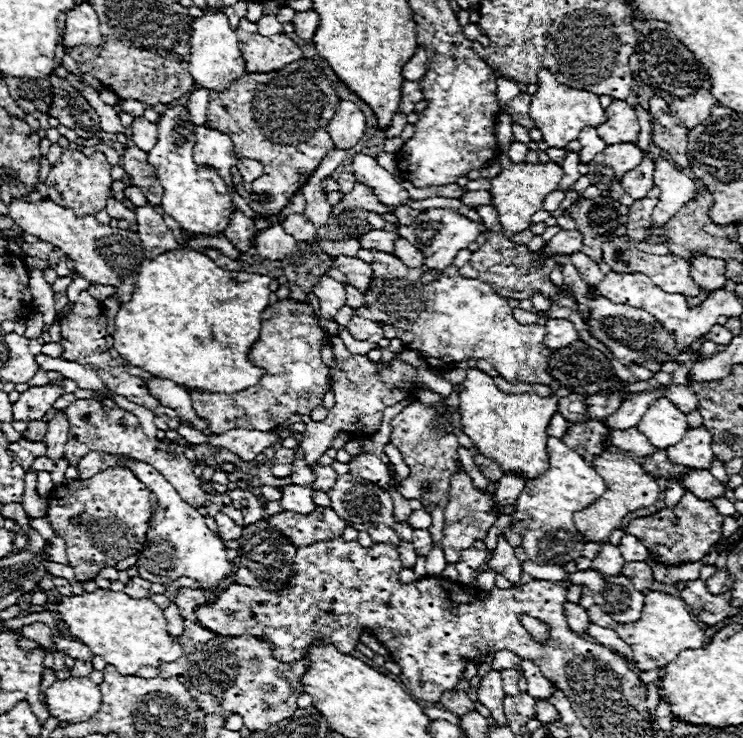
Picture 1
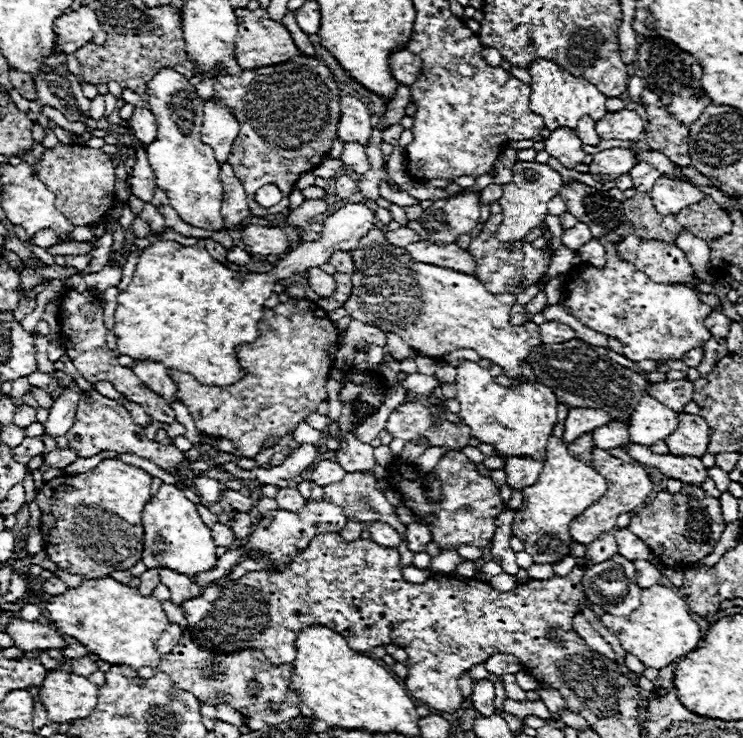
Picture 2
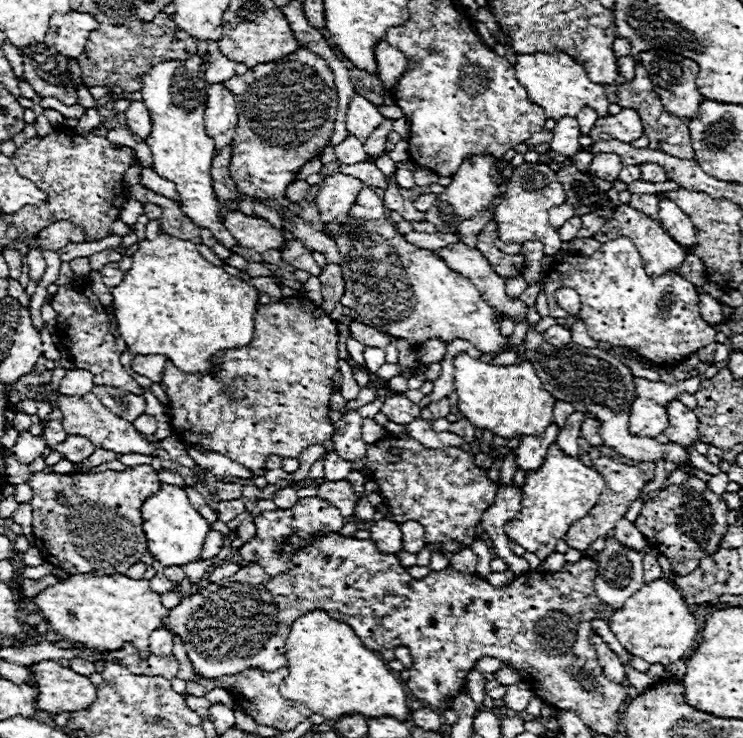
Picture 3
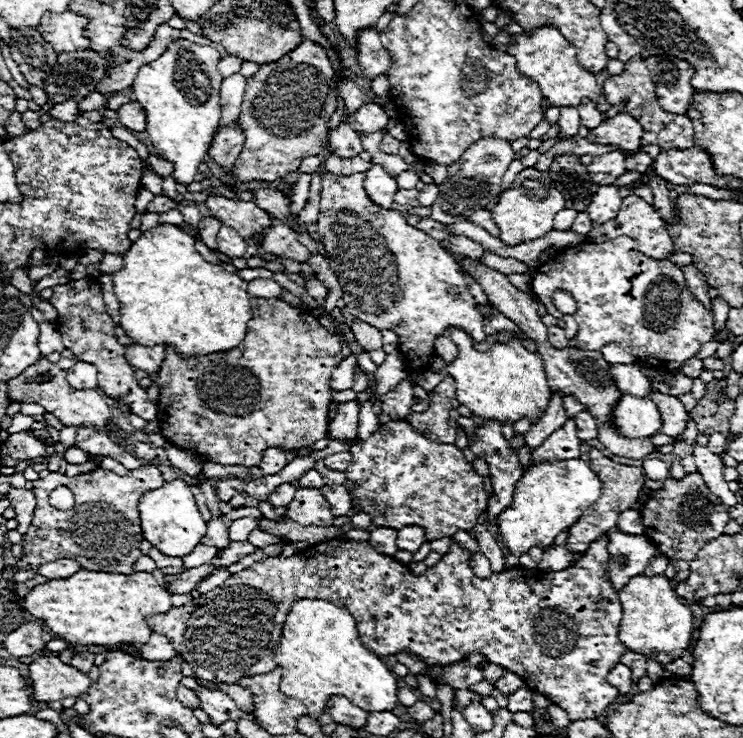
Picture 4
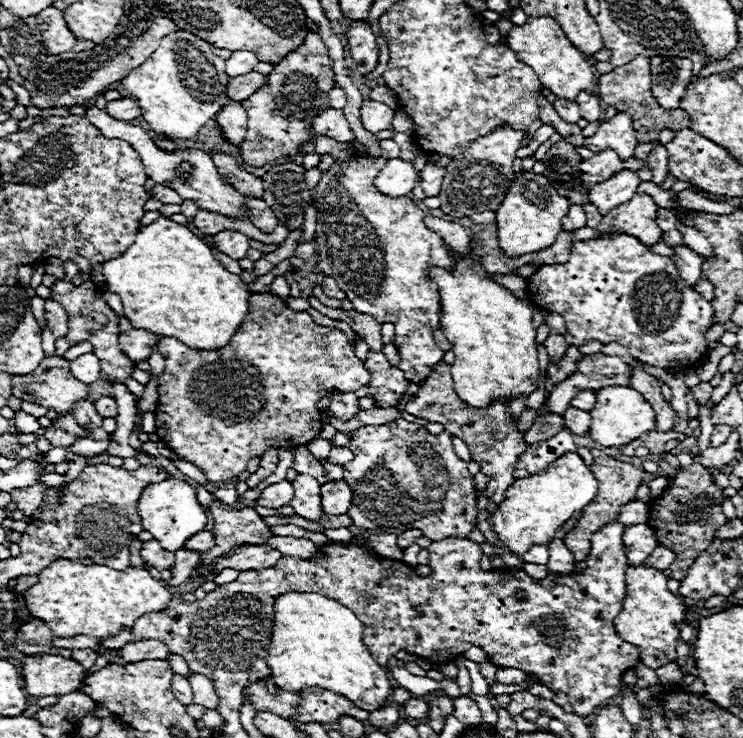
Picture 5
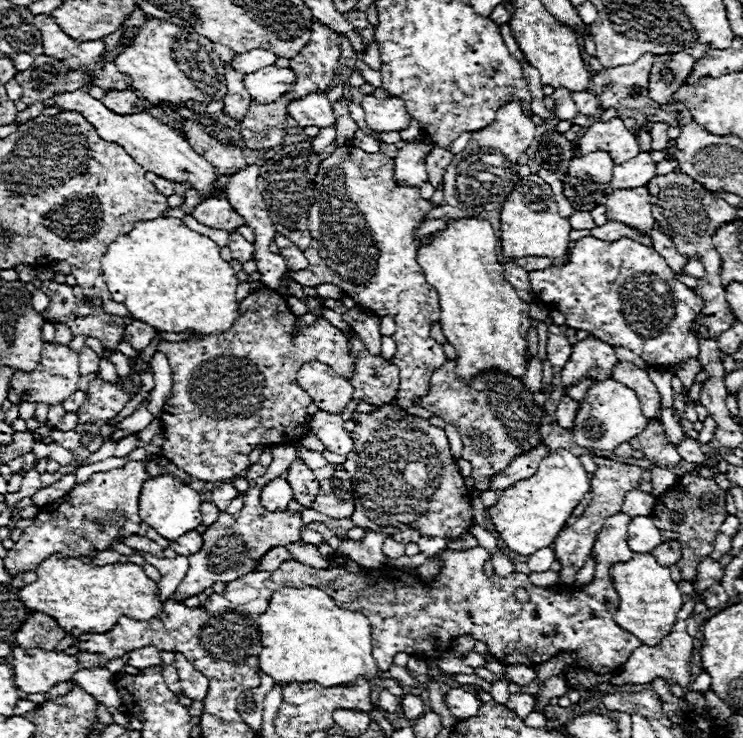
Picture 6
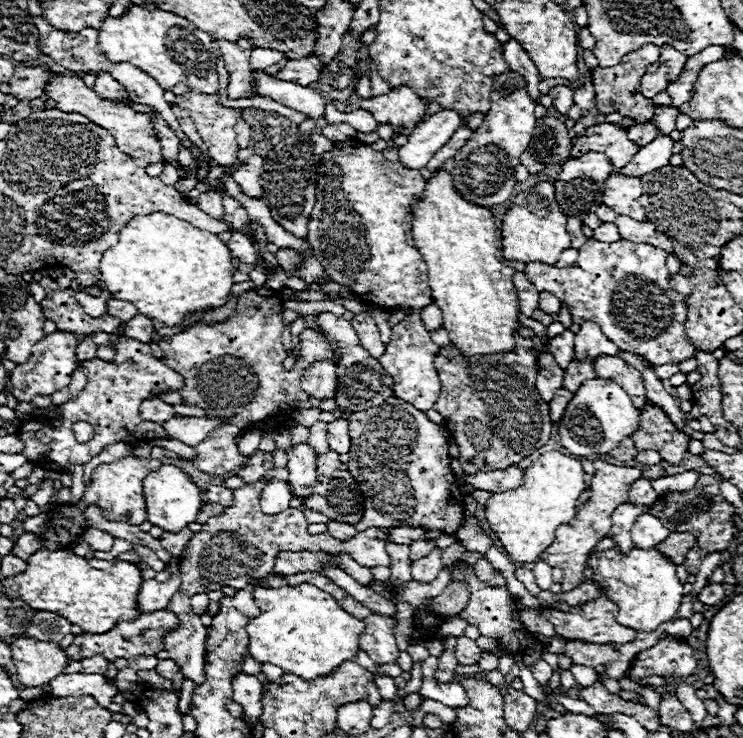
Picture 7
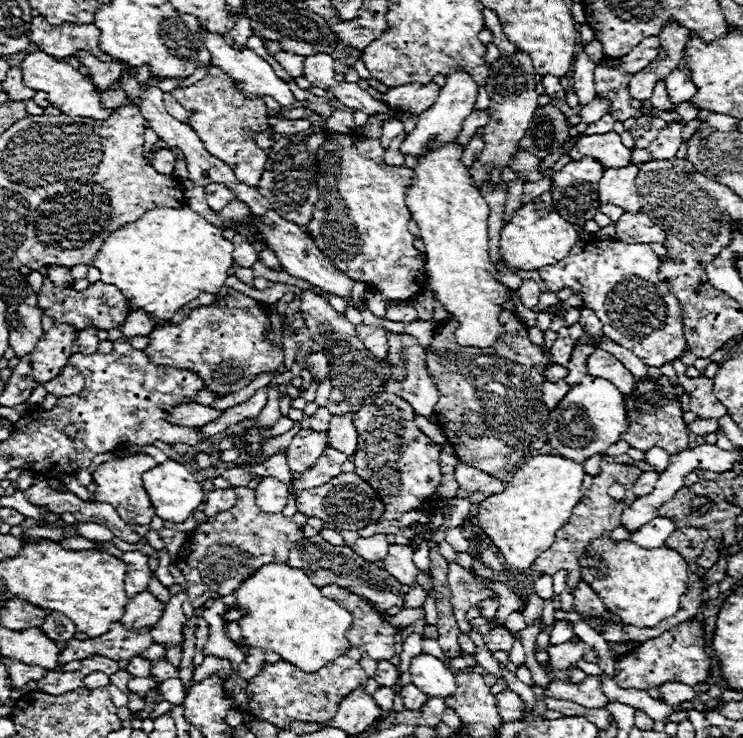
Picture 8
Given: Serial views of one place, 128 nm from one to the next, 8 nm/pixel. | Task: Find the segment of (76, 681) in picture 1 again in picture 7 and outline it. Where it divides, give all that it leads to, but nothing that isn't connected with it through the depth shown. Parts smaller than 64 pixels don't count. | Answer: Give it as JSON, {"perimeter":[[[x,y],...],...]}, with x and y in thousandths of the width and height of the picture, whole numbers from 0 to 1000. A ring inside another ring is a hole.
{"perimeter":[[[22,862],[13,873],[24,924],[35,932],[57,932],[86,911],[94,892],[78,873]]]}

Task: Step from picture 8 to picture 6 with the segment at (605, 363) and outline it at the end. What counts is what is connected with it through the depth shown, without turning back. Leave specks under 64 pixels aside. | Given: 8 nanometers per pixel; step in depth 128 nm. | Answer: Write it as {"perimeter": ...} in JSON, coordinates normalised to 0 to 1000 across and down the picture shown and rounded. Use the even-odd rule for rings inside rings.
{"perimeter":[[[832,491],[824,512],[834,520],[843,520],[845,526],[851,526],[859,534],[859,539],[864,545],[864,556],[872,566],[888,566],[888,534],[883,528],[883,523],[878,520],[869,501],[861,501],[859,496],[853,496],[848,491]]]}

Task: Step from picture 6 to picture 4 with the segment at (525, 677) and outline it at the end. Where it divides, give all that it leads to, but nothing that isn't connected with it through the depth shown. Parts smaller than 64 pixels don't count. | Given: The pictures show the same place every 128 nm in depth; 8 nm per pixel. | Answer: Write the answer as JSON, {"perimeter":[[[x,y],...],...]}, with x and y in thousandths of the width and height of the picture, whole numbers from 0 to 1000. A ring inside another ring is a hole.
{"perimeter":[[[681,908],[678,916],[665,924],[665,932],[673,935],[676,940],[689,940],[689,935],[694,935],[694,932],[703,930],[703,927],[705,927],[705,924],[703,924],[703,919],[700,919],[697,913],[689,913],[686,908]]]}

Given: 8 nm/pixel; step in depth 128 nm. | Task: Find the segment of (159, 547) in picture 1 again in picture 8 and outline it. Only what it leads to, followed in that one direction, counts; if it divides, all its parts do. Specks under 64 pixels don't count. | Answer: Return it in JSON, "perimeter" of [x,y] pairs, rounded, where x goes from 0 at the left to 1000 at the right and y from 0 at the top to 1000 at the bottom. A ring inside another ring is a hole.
{"perimeter":[[[223,623],[223,626],[207,631],[205,637],[199,637],[191,645],[191,650],[194,650],[194,661],[199,664],[202,680],[210,691],[210,699],[218,702],[218,705],[226,705],[226,707],[248,707],[250,702],[258,699],[258,694],[277,675],[275,664],[264,653],[264,648],[256,642],[256,637],[248,629],[237,626],[237,623]]]}

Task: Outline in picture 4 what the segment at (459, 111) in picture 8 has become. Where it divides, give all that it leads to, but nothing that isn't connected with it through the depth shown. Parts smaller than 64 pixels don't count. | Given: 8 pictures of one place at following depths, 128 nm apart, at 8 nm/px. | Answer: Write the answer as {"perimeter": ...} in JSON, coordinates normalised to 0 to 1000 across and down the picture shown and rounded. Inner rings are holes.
{"perimeter":[[[501,225],[498,233],[493,236],[490,244],[490,257],[495,263],[495,268],[501,268],[501,274],[506,274],[506,279],[517,279],[525,282],[525,276],[530,274],[528,266],[536,257],[536,249],[530,241],[525,241],[514,225]]]}

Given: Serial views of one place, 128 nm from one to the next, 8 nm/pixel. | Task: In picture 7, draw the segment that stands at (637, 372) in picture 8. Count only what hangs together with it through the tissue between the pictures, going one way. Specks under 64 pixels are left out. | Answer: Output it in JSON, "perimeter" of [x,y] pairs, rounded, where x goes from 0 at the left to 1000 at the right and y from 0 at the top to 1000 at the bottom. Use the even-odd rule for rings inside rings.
{"perimeter":[[[834,474],[834,485],[845,488],[845,493],[851,493],[856,501],[861,501],[861,507],[864,507],[864,512],[867,512],[867,520],[869,520],[872,542],[875,542],[880,550],[891,553],[891,556],[899,561],[899,566],[904,566],[904,572],[910,572],[910,575],[921,583],[921,577],[923,577],[921,558],[918,558],[915,550],[910,547],[910,542],[894,528],[891,518],[880,509],[878,493],[872,493],[872,491],[869,491],[864,482],[859,482],[859,480],[848,480],[848,477],[837,477],[837,474]]]}

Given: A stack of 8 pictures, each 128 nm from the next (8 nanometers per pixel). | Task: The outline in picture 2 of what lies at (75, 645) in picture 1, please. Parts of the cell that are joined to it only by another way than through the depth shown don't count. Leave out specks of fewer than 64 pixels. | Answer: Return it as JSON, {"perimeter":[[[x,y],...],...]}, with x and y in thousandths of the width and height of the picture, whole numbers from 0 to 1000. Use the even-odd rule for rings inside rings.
{"perimeter":[[[24,835],[11,848],[8,859],[13,859],[22,867],[22,875],[30,881],[67,881],[67,878],[83,881],[92,875],[92,870],[81,862],[81,856],[73,848],[35,843]]]}

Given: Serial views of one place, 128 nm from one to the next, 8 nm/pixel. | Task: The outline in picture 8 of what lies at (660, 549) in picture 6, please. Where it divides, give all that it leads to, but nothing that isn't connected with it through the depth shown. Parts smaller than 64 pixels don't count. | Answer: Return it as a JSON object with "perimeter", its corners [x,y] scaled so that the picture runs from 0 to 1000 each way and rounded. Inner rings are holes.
{"perimeter":[[[915,715],[915,718],[907,718],[907,724],[896,732],[896,740],[910,745],[926,764],[931,764],[948,745],[950,732],[953,732],[953,718]]]}

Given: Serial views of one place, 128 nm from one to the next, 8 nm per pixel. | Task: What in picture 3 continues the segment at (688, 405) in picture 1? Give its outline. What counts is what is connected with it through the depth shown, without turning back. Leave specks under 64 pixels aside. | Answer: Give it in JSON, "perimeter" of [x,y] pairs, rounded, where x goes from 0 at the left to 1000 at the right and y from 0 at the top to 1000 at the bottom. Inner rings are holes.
{"perimeter":[[[856,509],[853,518],[856,518],[856,534],[861,539],[872,539],[872,542],[888,545],[891,550],[899,550],[899,545],[907,545],[913,539],[913,534],[918,534],[918,531],[937,534],[937,528],[942,526],[942,515],[939,512],[913,515],[907,520],[899,520],[899,518],[875,518],[869,512],[859,512]]]}

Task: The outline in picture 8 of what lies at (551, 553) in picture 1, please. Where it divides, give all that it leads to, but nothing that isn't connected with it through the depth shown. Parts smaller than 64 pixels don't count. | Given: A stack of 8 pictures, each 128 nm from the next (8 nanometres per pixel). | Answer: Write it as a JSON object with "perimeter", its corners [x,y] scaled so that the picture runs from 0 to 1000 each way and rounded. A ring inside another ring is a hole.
{"perimeter":[[[743,615],[719,618],[694,637],[678,667],[662,669],[646,683],[641,699],[643,713],[676,748],[684,770],[713,770],[719,759],[746,737],[748,721],[764,707],[770,688],[783,675],[786,642],[783,629],[764,621]]]}

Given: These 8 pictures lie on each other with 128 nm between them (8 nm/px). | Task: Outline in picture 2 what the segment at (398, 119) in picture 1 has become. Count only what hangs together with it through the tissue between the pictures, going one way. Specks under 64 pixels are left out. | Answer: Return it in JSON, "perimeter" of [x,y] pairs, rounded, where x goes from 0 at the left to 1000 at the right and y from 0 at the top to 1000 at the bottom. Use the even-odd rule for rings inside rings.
{"perimeter":[[[538,168],[522,171],[522,173],[514,179],[514,190],[517,190],[517,192],[525,192],[528,198],[536,198],[536,187],[538,187],[541,176],[544,176],[544,173],[541,173]]]}

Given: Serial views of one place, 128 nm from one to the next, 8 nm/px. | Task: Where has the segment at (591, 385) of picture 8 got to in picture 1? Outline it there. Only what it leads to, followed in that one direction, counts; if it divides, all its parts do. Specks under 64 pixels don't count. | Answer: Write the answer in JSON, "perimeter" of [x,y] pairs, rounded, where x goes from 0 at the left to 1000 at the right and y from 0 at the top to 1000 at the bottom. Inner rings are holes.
{"perimeter":[[[886,539],[872,550],[856,580],[878,599],[878,604],[899,607],[921,593],[926,585],[926,572],[923,561],[899,545],[899,539]]]}

